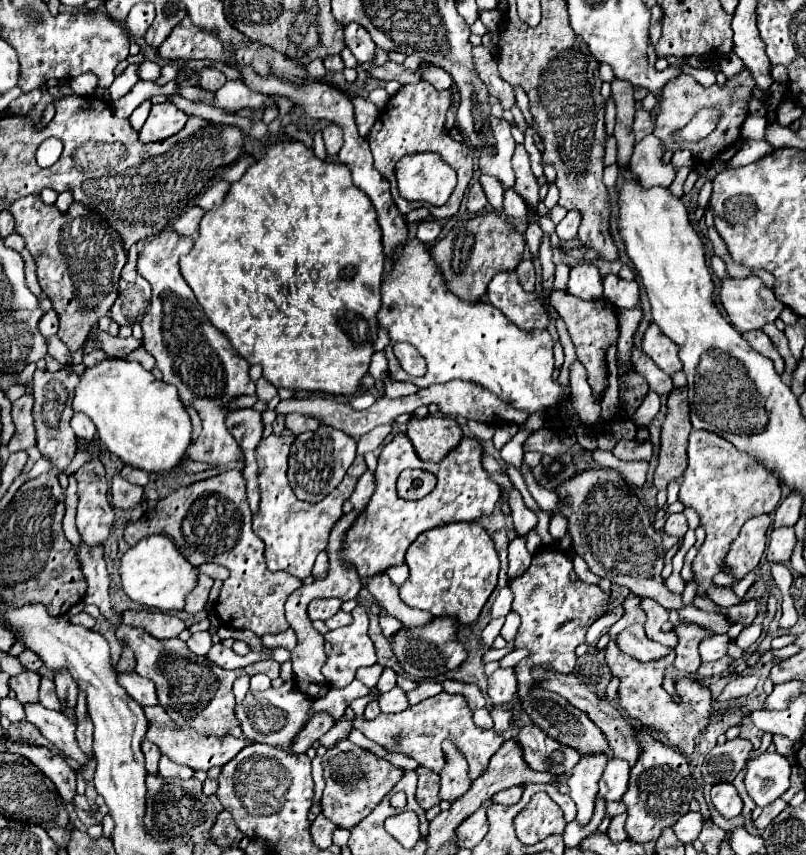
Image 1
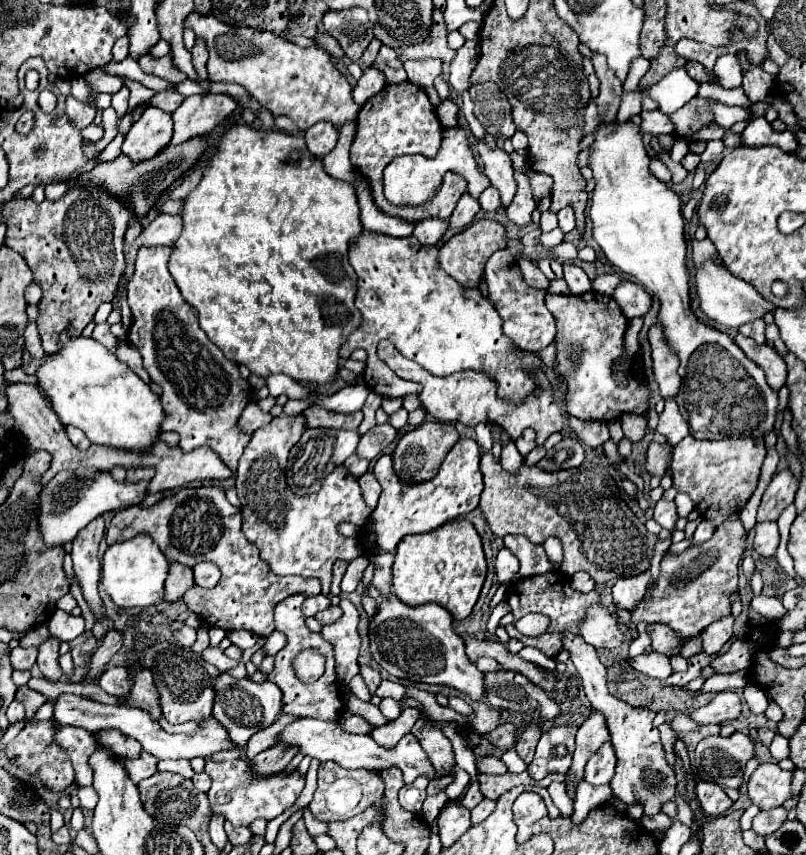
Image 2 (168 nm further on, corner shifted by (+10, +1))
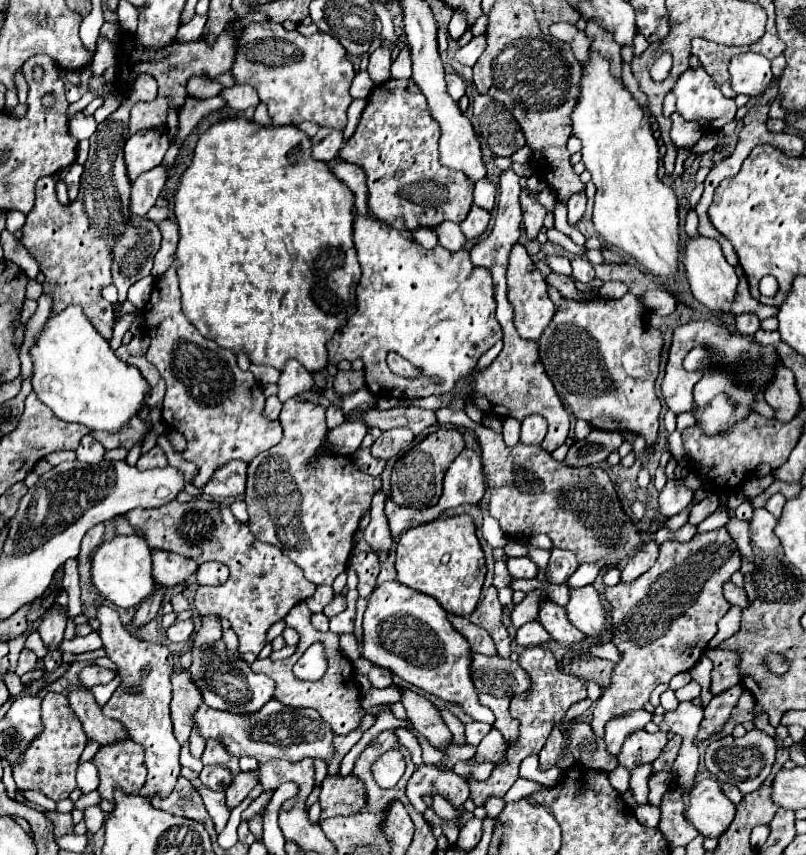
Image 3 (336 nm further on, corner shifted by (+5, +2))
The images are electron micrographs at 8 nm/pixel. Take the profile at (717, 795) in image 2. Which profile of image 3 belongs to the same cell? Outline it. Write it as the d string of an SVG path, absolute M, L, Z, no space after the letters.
M704 779L690 793L688 821L704 835L718 837L736 815L736 805L724 795L718 781Z

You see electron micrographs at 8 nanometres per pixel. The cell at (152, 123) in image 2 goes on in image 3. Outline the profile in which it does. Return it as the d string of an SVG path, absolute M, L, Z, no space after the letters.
M166 127L164 129L144 129L142 133L134 133L124 145L124 159L126 159L130 181L134 181L140 173L160 165L164 155L166 155L168 145L170 145L170 139L168 139L168 129Z

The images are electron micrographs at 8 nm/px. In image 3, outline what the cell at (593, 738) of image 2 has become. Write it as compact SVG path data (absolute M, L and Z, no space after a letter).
M720 527L716 531L696 533L688 543L666 541L660 545L658 561L650 571L628 585L618 583L616 587L606 587L606 599L612 605L612 643L620 649L622 659L612 671L610 687L602 691L602 697L594 707L594 719L590 727L598 737L604 737L604 725L610 721L610 717L622 717L622 713L642 709L650 701L650 693L656 685L668 683L676 673L688 671L694 663L698 663L708 647L708 641L716 633L716 623L730 609L730 603L722 595L722 587L726 581L730 581L732 573L740 571L740 559L742 555L728 529Z

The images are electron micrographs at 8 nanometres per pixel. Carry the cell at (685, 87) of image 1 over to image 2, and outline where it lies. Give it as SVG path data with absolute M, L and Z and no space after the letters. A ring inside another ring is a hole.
M699 96L693 98L693 102L689 102L677 114L671 114L669 118L673 118L673 124L677 126L677 136L683 136L683 138L689 138L701 126L707 126L713 122L713 114L709 112L707 98L699 98ZM695 104L699 104L699 106L695 106Z

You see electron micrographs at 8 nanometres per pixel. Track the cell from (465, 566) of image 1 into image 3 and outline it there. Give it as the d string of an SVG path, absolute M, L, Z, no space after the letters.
M456 515L408 529L396 547L396 571L402 585L434 597L448 613L468 617L478 605L486 575L486 559L472 517Z

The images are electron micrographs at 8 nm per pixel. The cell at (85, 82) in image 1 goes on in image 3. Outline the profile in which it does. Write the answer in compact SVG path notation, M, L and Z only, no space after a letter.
M186 97L182 111L178 111L178 131L174 135L174 140L170 143L170 147L162 161L170 171L179 155L179 149L182 141L192 133L192 129L196 127L196 123L208 115L214 113L218 109L222 109L226 103L220 97L212 97L212 99L196 99L196 97Z

